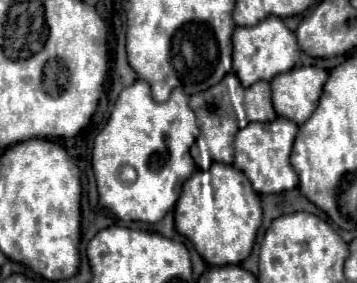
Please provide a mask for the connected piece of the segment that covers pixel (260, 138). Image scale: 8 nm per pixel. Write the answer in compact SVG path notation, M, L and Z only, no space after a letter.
M276 118L272 122L250 122L246 128L238 130L234 140L234 148L236 148L234 166L248 176L252 188L258 194L278 194L278 192L294 190L298 186L298 176L288 160L296 132L298 126L288 118Z

